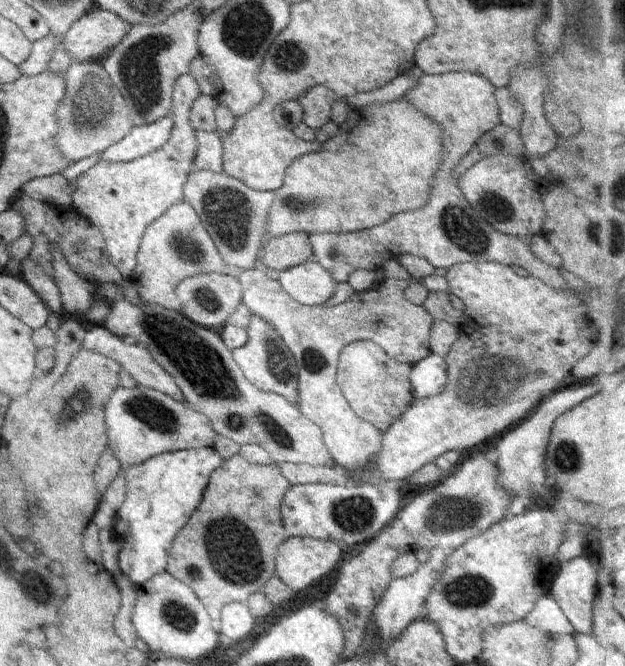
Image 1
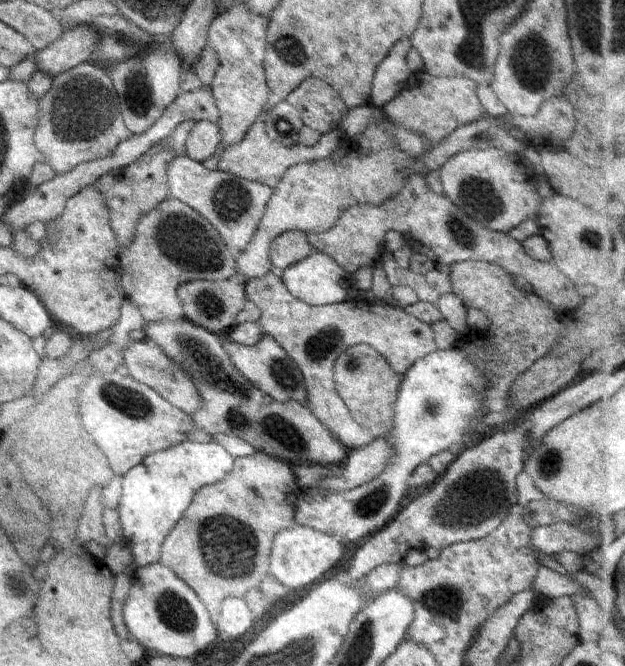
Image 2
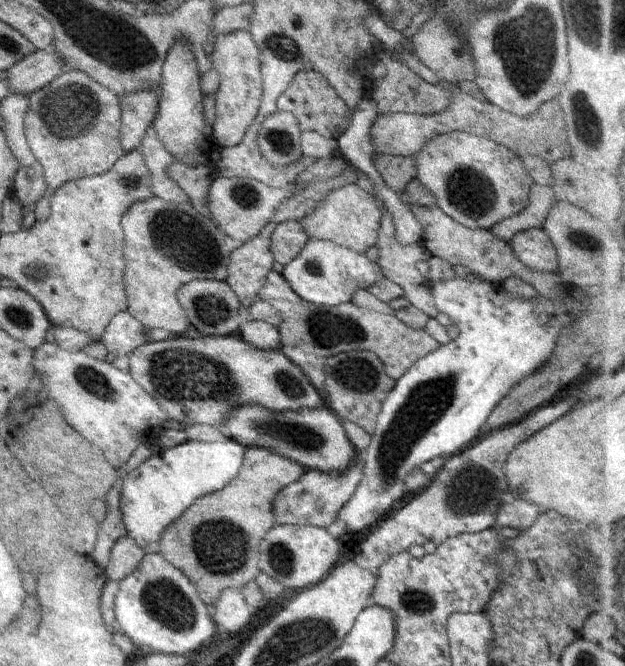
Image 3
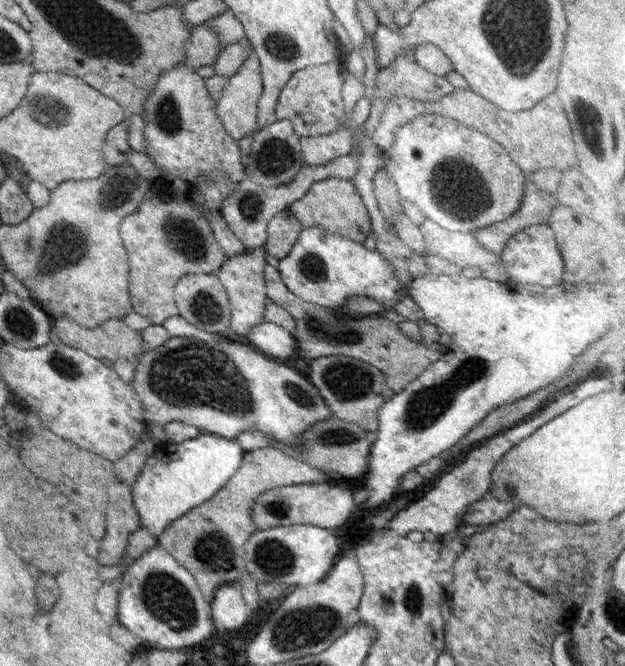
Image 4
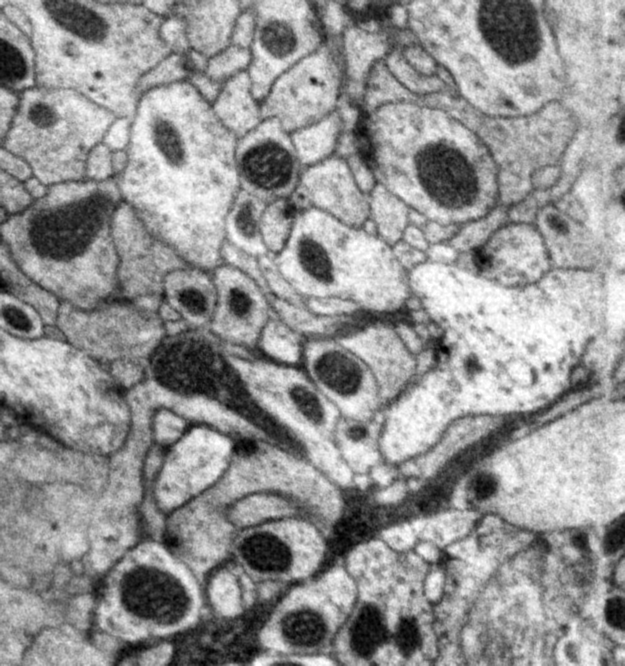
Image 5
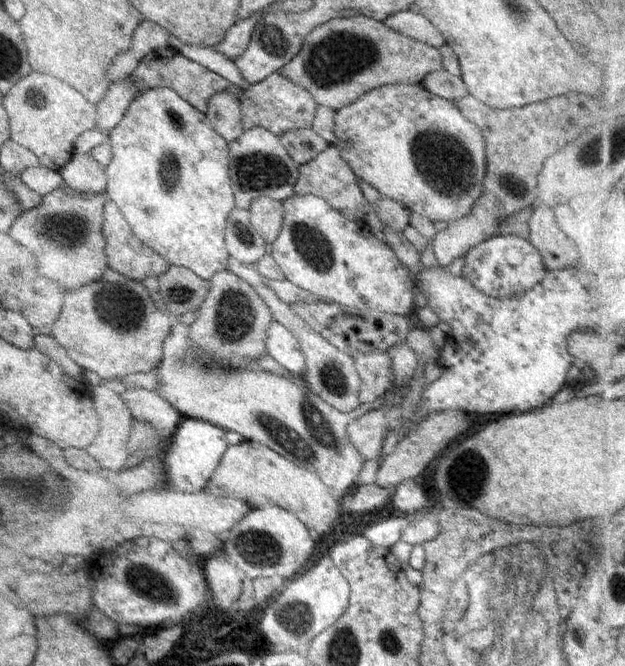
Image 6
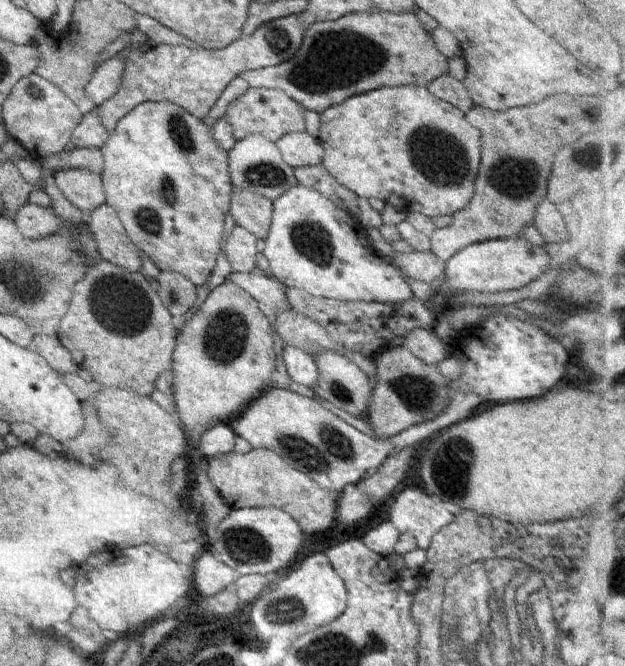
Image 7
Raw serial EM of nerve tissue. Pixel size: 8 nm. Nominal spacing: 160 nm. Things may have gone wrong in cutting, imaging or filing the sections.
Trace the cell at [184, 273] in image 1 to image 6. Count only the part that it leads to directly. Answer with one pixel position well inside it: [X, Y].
[127, 256]

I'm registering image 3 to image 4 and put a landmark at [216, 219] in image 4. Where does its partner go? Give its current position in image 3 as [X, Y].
[214, 220]

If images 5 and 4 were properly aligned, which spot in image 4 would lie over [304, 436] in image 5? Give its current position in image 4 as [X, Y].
[306, 439]

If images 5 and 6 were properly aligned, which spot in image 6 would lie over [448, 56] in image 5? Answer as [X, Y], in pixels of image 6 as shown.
[456, 49]

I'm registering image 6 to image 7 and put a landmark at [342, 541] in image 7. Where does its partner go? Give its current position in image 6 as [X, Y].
[338, 542]

